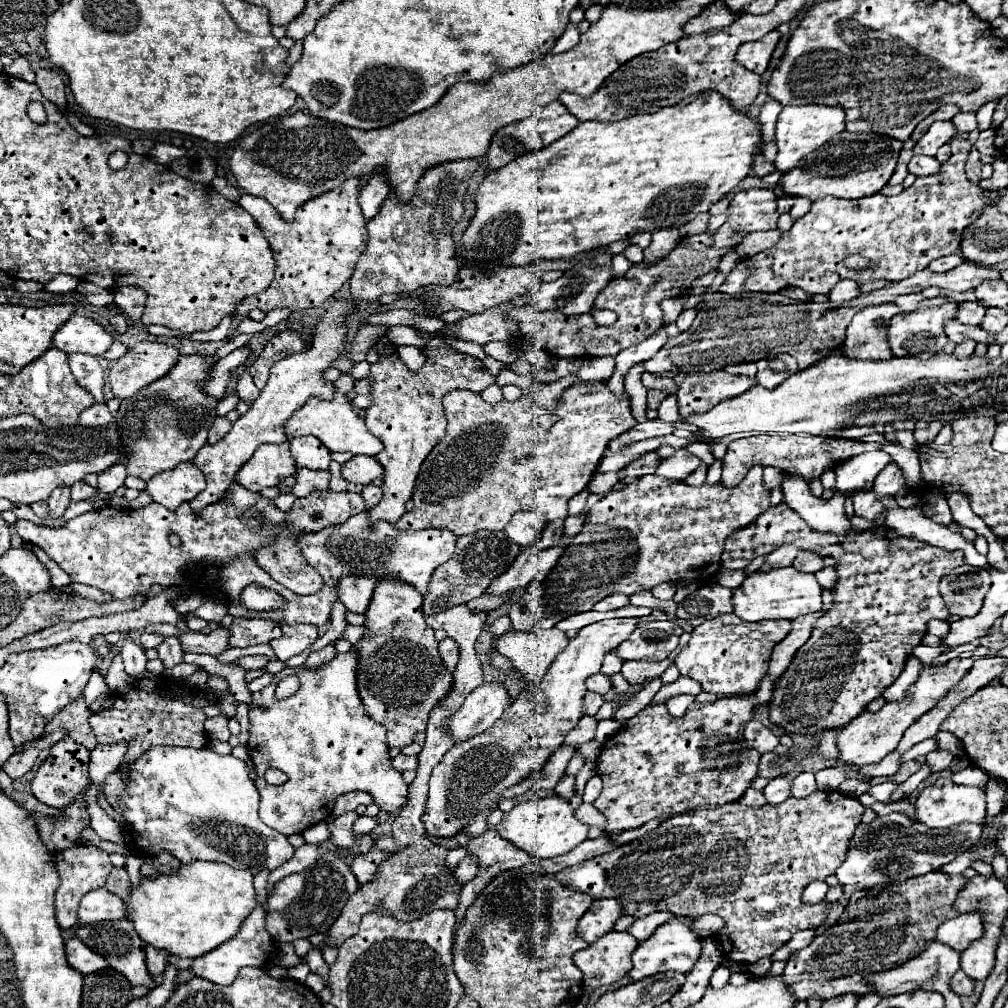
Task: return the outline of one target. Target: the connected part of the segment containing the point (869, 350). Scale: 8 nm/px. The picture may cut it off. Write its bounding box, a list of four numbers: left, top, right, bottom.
[842,303,904,359]

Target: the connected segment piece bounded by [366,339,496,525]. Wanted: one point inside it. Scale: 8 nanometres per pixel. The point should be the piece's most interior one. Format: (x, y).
(407, 416)

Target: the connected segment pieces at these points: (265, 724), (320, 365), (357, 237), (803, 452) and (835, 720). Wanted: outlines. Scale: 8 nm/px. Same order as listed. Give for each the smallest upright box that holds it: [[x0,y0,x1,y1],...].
[[248,651,408,835],[190,299,356,513],[236,179,366,317],[722,435,898,487],[768,527,964,735]]

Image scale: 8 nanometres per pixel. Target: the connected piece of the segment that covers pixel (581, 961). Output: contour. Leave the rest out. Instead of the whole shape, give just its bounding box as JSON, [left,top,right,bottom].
[574,931,638,993]

